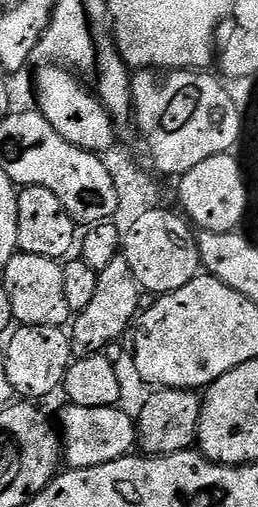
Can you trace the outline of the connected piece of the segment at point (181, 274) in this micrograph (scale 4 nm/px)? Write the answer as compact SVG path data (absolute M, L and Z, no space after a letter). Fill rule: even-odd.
M153 209L139 217L133 228L124 234L121 251L140 287L158 296L184 288L201 270L199 243L188 219L165 209Z

